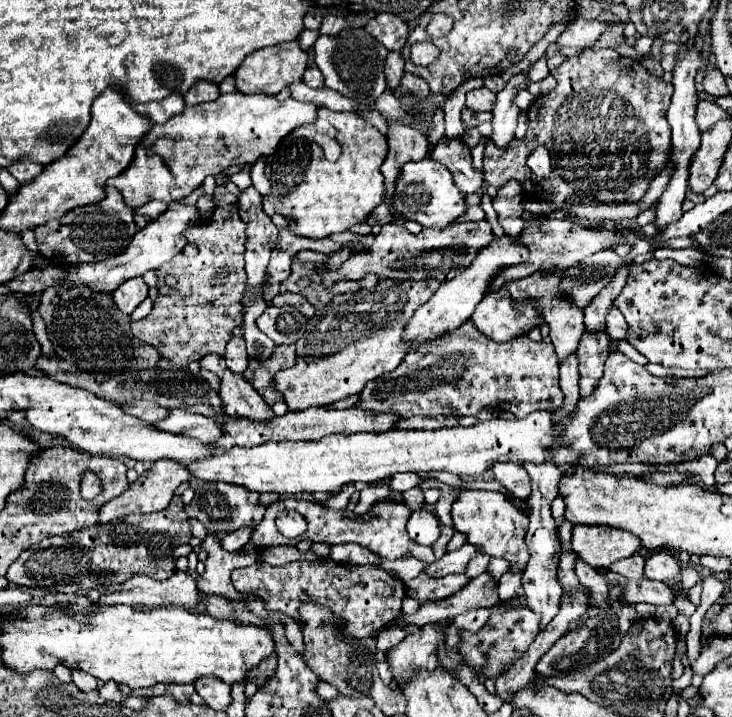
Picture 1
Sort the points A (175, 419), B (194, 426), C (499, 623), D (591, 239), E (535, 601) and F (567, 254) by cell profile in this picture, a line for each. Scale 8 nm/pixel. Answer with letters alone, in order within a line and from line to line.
A B
C
D F
E

